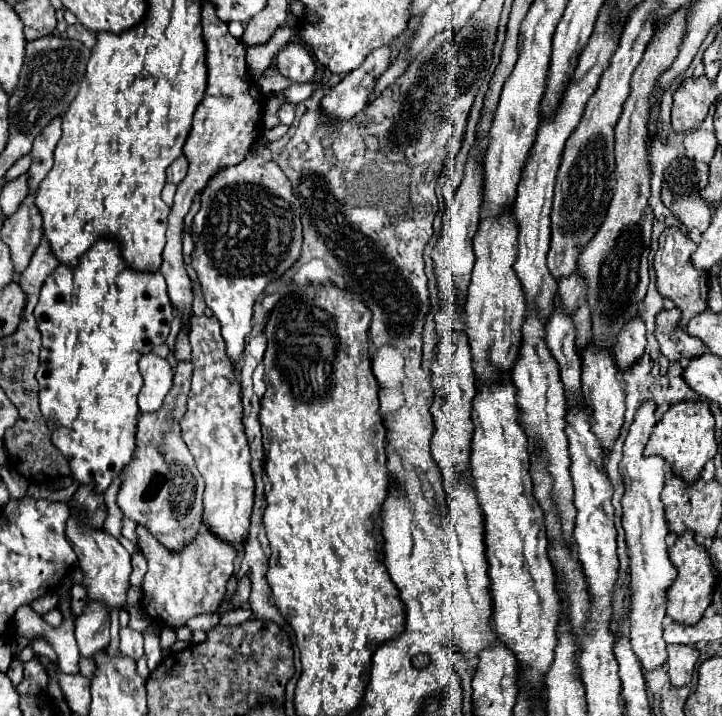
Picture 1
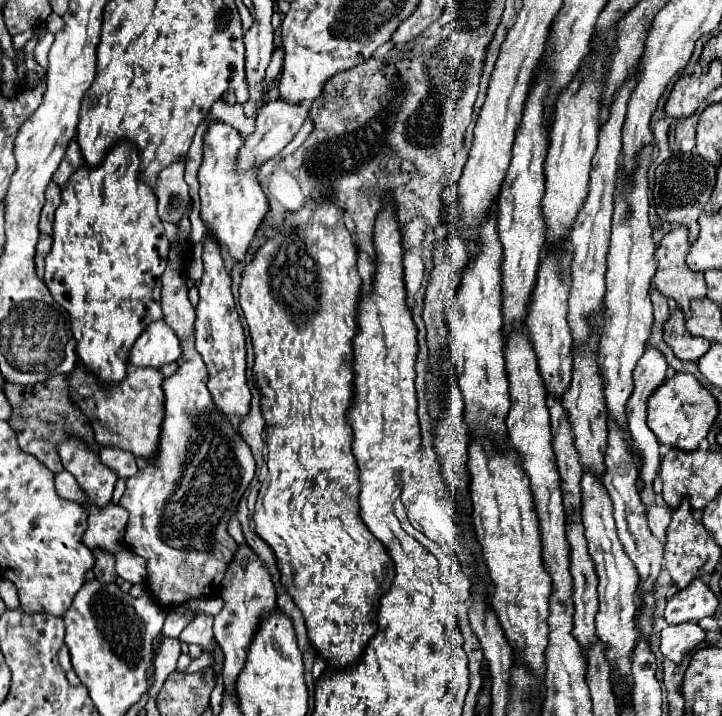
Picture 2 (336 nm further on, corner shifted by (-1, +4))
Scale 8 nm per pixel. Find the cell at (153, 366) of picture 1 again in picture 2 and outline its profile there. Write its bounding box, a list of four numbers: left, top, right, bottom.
[129,320,181,368]

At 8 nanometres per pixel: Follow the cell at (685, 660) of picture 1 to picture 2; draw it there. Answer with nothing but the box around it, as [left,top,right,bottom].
[661,622,705,664]

